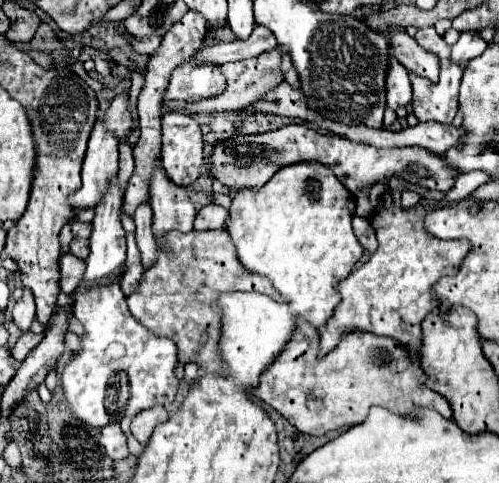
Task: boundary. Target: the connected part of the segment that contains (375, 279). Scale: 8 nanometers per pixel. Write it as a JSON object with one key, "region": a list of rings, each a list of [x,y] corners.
{"region":[[[386,191],[380,199],[372,217],[372,227],[378,237],[378,249],[370,259],[346,279],[338,283],[342,301],[338,303],[330,323],[320,331],[320,351],[318,359],[326,357],[346,333],[366,331],[382,337],[396,339],[414,363],[420,361],[422,347],[422,321],[426,315],[438,311],[438,303],[432,297],[432,285],[444,275],[456,275],[458,267],[470,251],[470,243],[442,241],[424,233],[422,219],[428,213],[424,207],[416,205],[412,209],[400,207],[400,191]]]}

